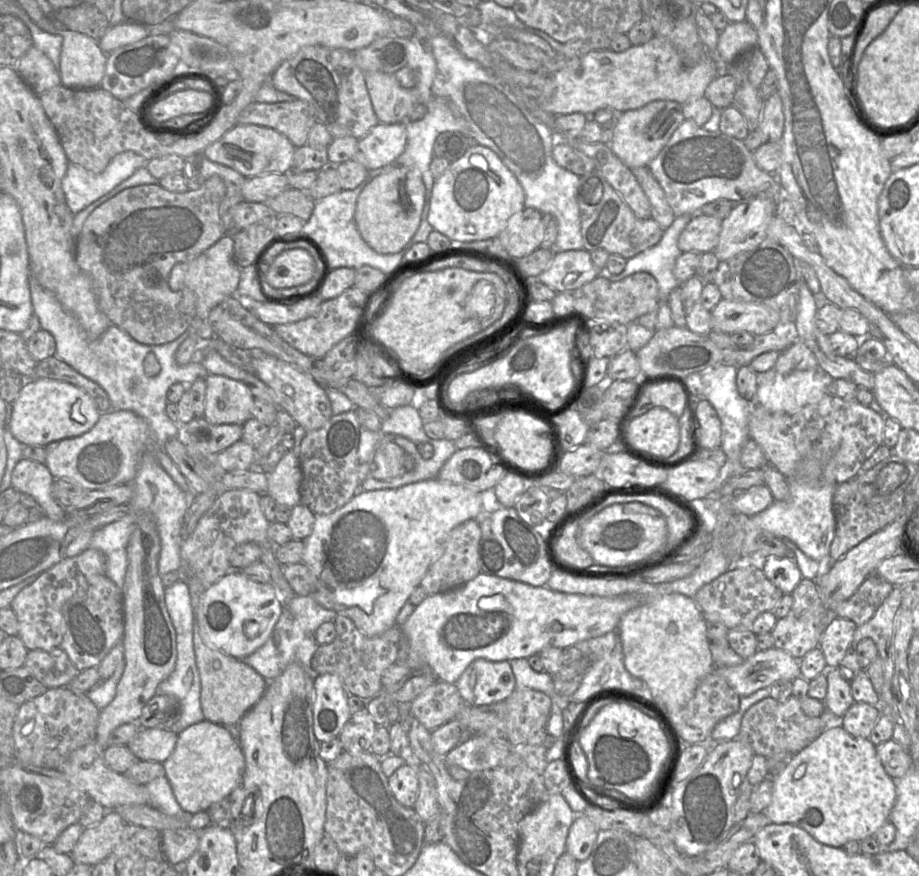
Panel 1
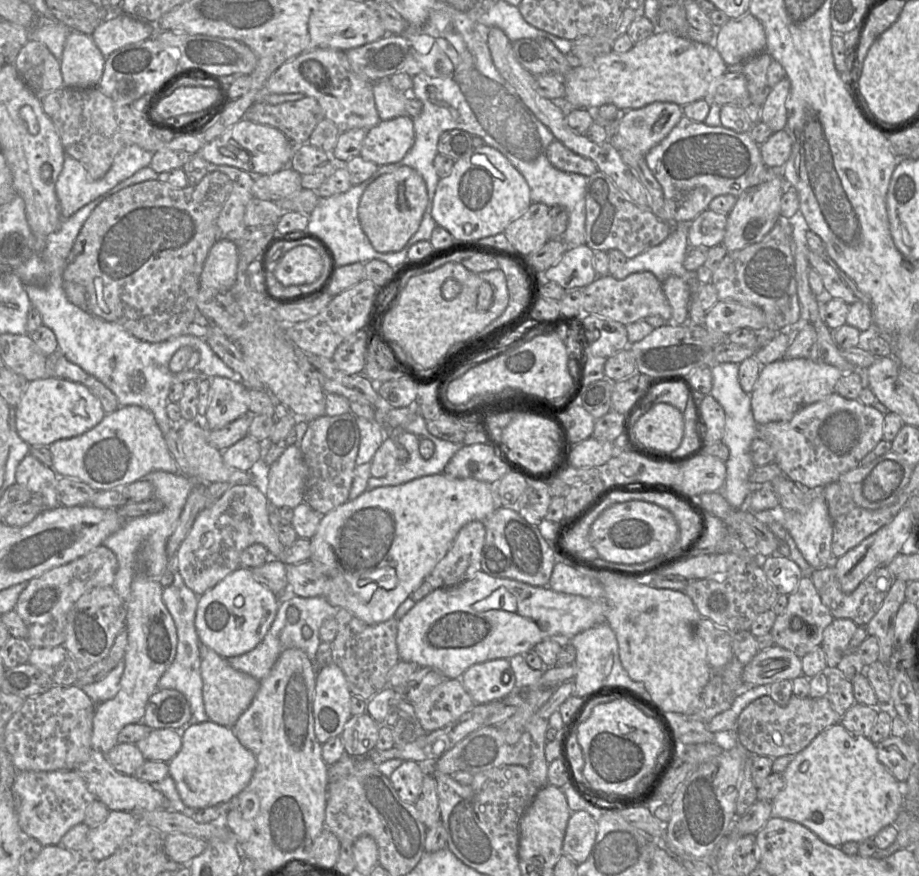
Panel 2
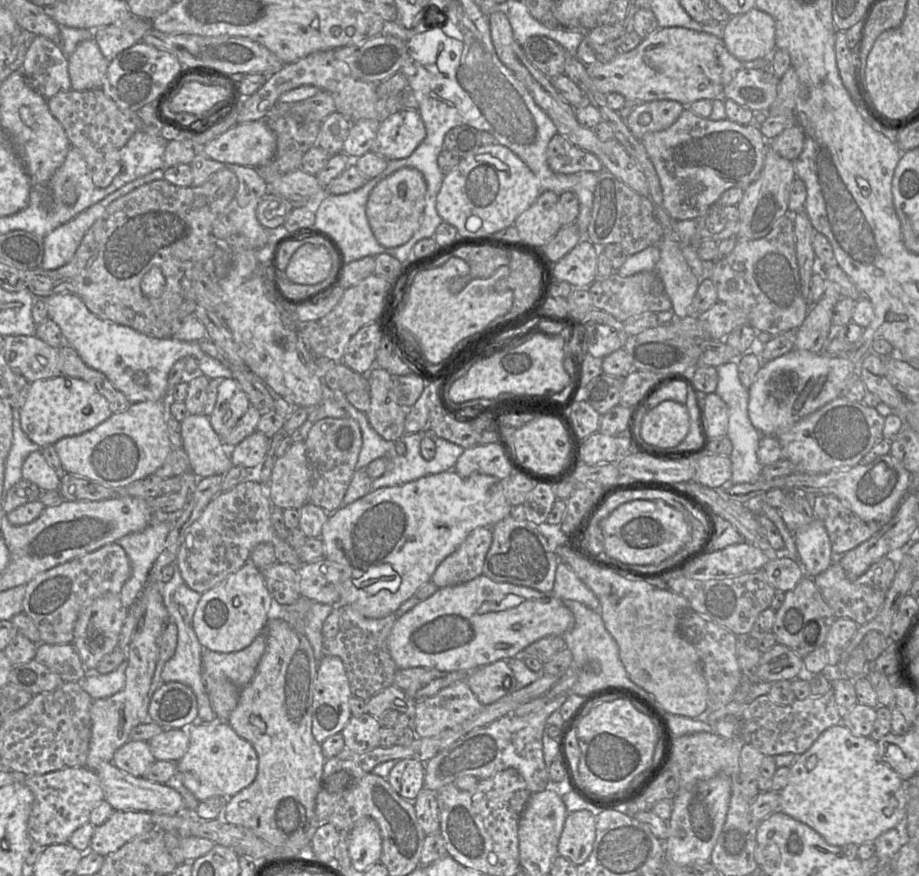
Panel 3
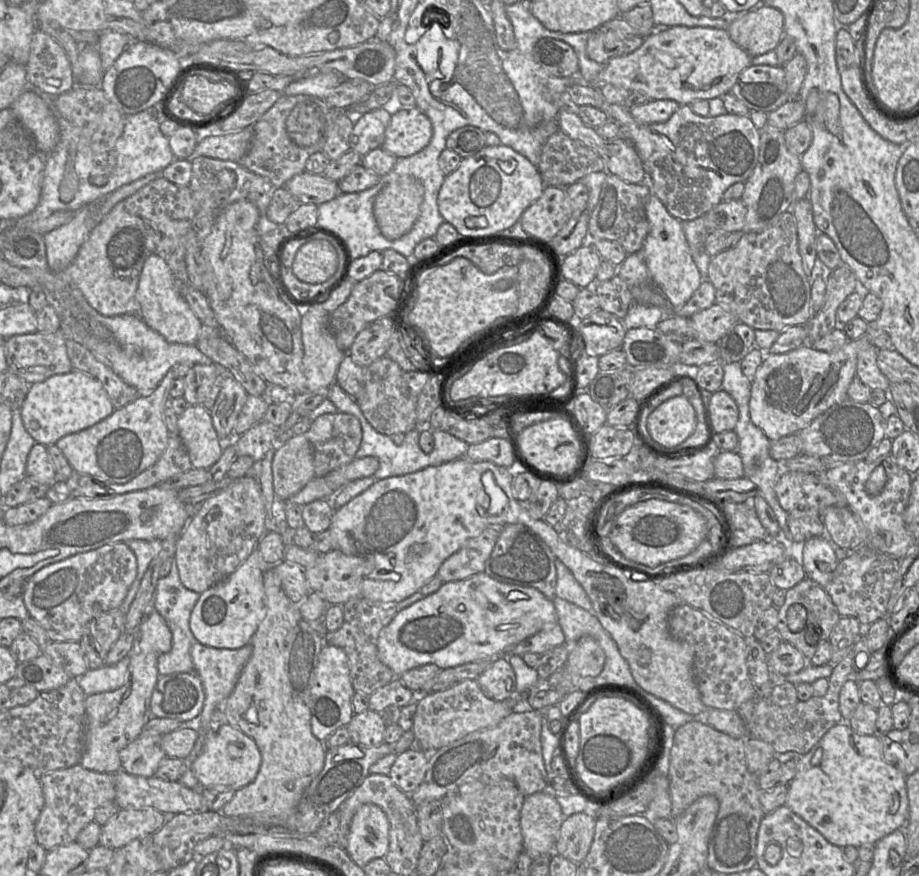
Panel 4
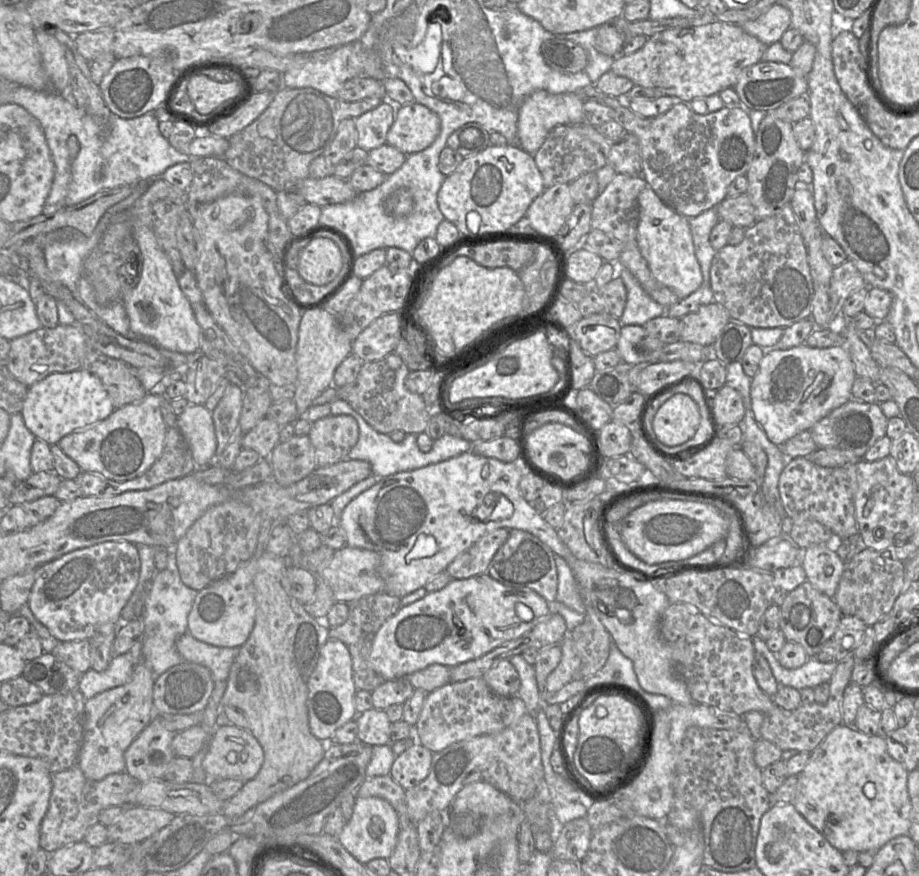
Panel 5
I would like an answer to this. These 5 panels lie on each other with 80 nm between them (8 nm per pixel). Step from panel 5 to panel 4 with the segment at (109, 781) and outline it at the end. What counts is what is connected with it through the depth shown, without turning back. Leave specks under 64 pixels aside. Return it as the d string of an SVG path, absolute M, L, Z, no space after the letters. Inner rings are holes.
M76 764L40 777L45 804L35 825L37 843L47 852L59 845L76 842L80 831L94 821L96 809L115 800L114 773L98 773Z

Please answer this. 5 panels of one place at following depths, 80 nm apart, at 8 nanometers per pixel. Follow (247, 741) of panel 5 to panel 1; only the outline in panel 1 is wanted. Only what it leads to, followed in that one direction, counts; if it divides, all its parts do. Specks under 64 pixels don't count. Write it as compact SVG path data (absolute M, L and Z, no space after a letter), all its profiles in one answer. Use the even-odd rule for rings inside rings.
M203 720L178 734L173 752L162 764L177 802L184 811L195 814L207 811L212 804L242 785L245 758L229 728Z

